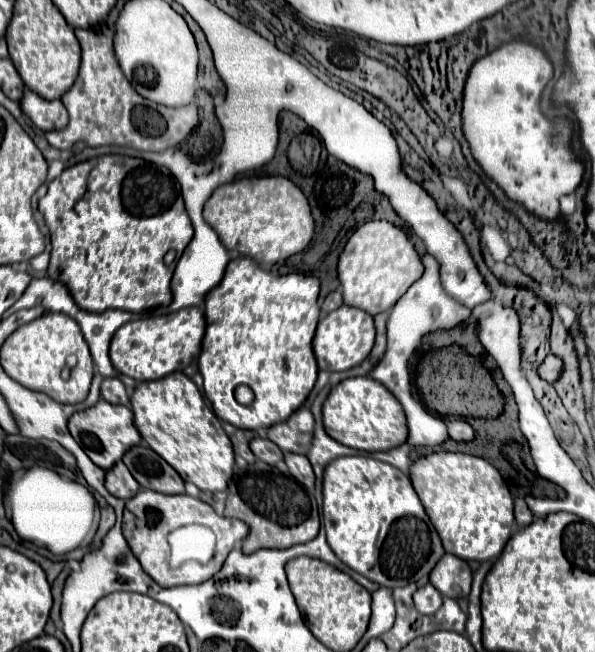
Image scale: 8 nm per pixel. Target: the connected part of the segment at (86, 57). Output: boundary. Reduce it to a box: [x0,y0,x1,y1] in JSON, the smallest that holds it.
[20,26,198,152]

